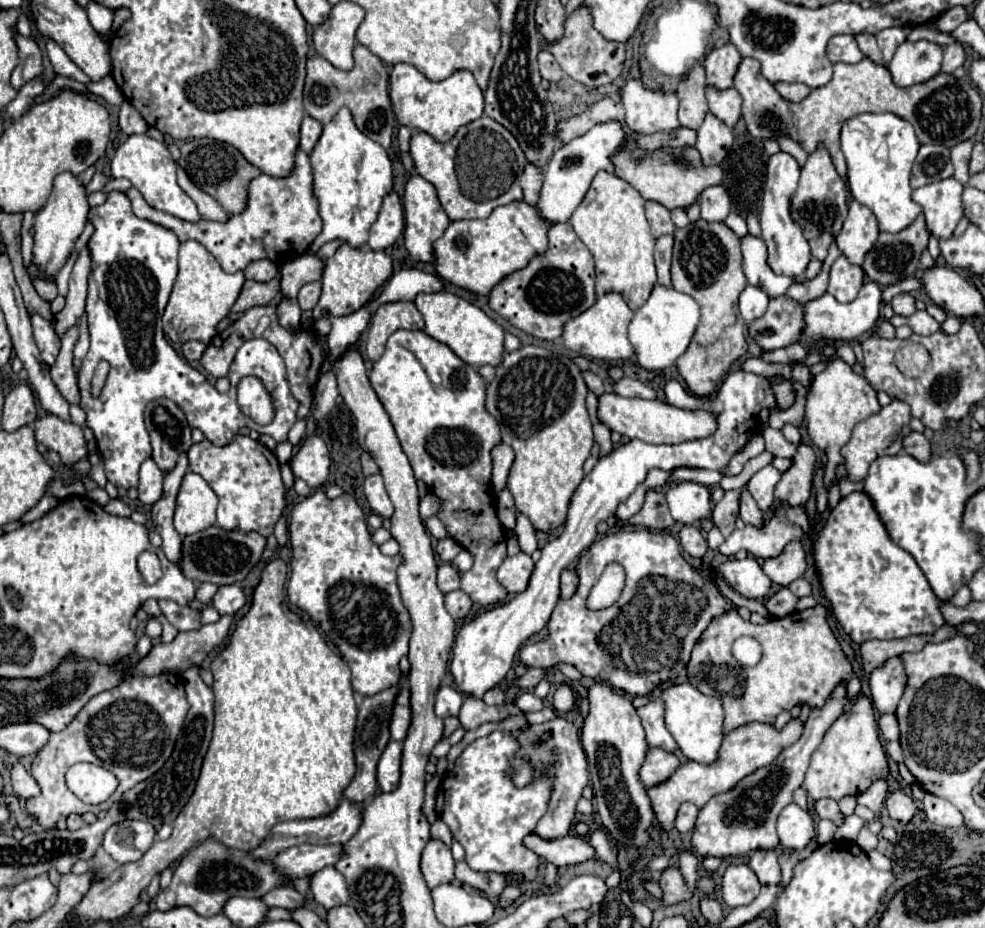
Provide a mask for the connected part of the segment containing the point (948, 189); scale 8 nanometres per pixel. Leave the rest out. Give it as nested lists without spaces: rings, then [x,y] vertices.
[[[945,178],[913,190],[913,200],[923,206],[927,230],[937,238],[951,238],[963,216],[963,186],[955,178]]]

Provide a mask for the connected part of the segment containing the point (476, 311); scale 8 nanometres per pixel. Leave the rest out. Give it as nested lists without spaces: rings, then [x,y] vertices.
[[[433,292],[433,294],[417,294],[415,306],[423,314],[425,320],[425,332],[447,344],[461,360],[465,360],[469,366],[497,366],[503,362],[503,328],[491,320],[481,308],[469,304],[467,300],[451,294],[451,292]]]

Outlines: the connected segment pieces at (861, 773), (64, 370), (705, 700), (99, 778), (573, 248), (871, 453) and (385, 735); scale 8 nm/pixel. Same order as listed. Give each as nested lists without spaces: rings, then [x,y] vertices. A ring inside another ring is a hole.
[[[859,694],[855,700],[851,700],[847,710],[831,724],[821,746],[815,750],[803,788],[813,800],[821,798],[841,800],[843,796],[859,796],[875,780],[887,780],[887,778],[889,778],[889,766],[883,746],[879,742],[879,728],[873,712],[873,702],[869,696]]]
[[[75,324],[61,336],[61,352],[55,366],[51,366],[51,378],[69,404],[79,404],[79,386],[73,370],[73,348],[77,338],[79,338],[79,328]]]
[[[677,684],[663,690],[661,700],[665,704],[665,724],[675,738],[679,750],[687,760],[699,764],[713,764],[719,756],[723,742],[723,704],[717,696],[705,696],[691,684]]]
[[[75,764],[67,772],[67,786],[85,804],[101,804],[115,792],[117,778],[101,766]]]
[[[553,224],[549,230],[549,250],[545,254],[535,256],[523,270],[513,272],[505,280],[501,280],[491,296],[489,296],[489,306],[495,310],[499,316],[503,316],[509,324],[515,328],[541,338],[541,340],[555,340],[563,334],[563,326],[567,320],[583,314],[587,308],[595,304],[595,268],[593,268],[593,256],[587,250],[587,246],[579,240],[579,236],[573,232],[573,226],[565,224]]]
[[[893,400],[891,404],[883,406],[877,414],[869,416],[861,424],[857,424],[849,444],[845,444],[843,450],[841,450],[841,454],[845,458],[843,464],[845,464],[845,470],[847,470],[847,480],[851,480],[851,482],[863,480],[867,476],[869,464],[877,456],[881,456],[881,454],[897,454],[901,450],[901,438],[905,436],[903,432],[907,432],[907,428],[909,428],[909,420],[911,420],[909,406],[905,402],[901,402],[901,400]]]
[[[407,674],[401,676],[397,686],[391,686],[379,694],[367,696],[361,706],[359,706],[359,716],[357,716],[357,730],[355,730],[355,760],[357,760],[357,774],[351,780],[351,784],[345,788],[345,798],[353,798],[353,802],[365,802],[377,792],[377,762],[379,756],[383,754],[387,742],[389,742],[389,724],[391,724],[391,714],[395,706],[395,698],[399,694],[401,684],[407,680]]]

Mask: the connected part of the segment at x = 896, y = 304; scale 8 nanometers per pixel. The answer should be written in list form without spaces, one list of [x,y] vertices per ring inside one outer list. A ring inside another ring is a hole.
[[[897,294],[891,300],[891,306],[895,310],[895,314],[899,316],[911,316],[917,308],[915,308],[915,298],[911,294]]]

